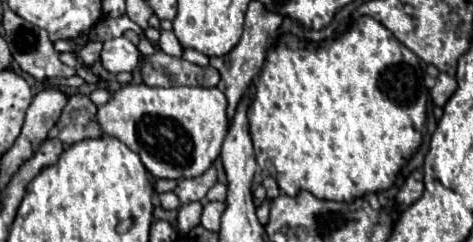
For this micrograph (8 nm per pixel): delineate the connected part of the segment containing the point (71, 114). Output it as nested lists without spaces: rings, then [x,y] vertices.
[[[73,94],[63,110],[63,116],[49,132],[49,138],[59,138],[67,146],[81,142],[85,138],[101,136],[101,130],[95,122],[97,106],[85,94]]]

